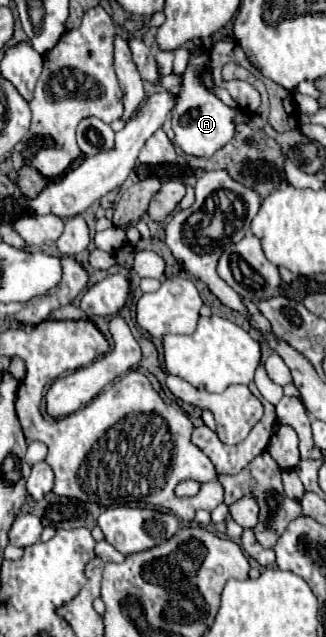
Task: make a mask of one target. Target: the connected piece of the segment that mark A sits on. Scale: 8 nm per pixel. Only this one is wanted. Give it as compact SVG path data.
M194 50L188 60L188 68L182 76L182 88L176 98L176 106L172 112L172 128L174 128L174 140L182 148L184 154L188 156L198 156L198 158L208 158L214 156L228 140L232 140L232 132L236 130L236 120L248 122L236 108L226 106L220 98L210 94L202 84L200 84L200 72L202 66L206 66L208 54L206 50Z

